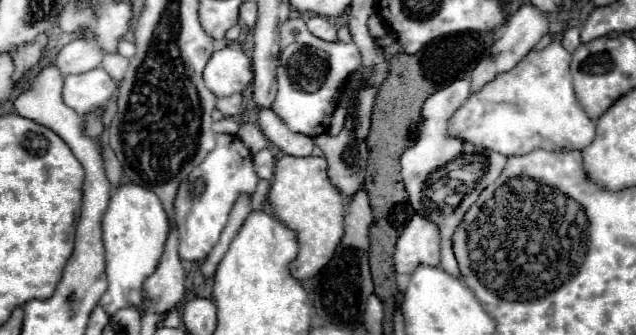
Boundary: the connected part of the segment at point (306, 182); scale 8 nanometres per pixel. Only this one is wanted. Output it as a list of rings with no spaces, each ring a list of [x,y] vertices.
[[[283,156],[277,160],[271,184],[271,206],[279,220],[299,234],[299,254],[291,264],[297,280],[315,276],[333,256],[343,238],[343,196],[327,178],[327,162],[321,156]]]

